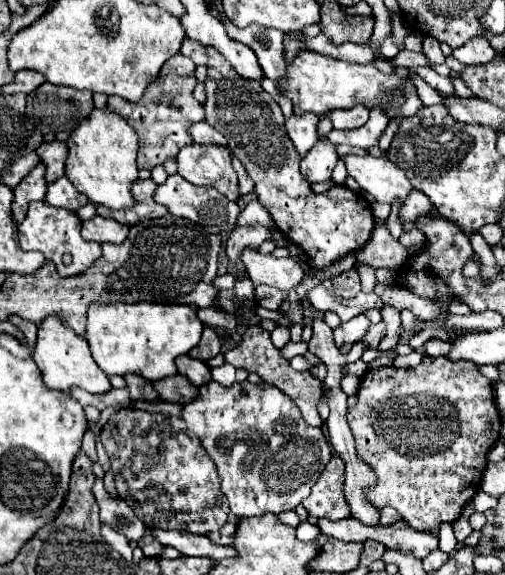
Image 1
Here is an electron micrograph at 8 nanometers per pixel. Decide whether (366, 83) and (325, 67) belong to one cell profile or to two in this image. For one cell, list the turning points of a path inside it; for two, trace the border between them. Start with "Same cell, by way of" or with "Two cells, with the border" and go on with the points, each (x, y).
Same cell, by way of (345, 80)

